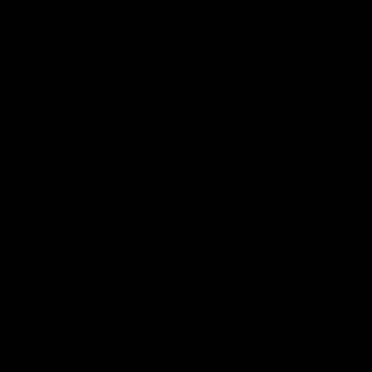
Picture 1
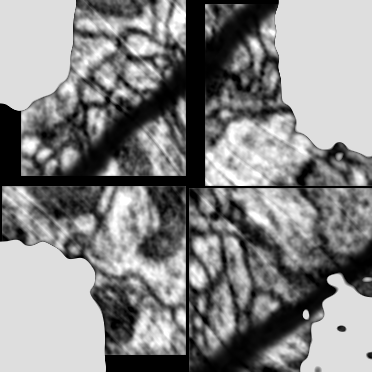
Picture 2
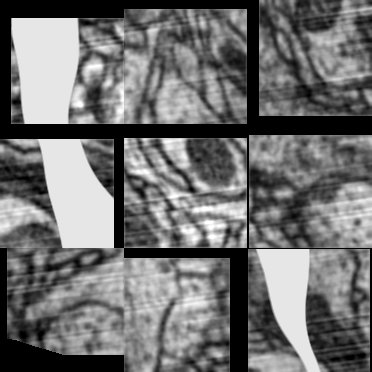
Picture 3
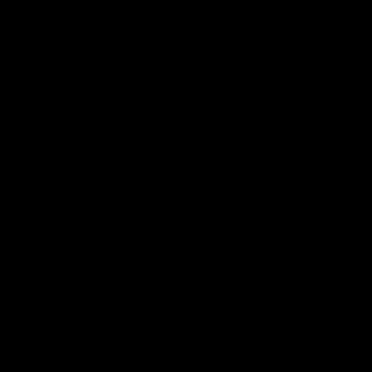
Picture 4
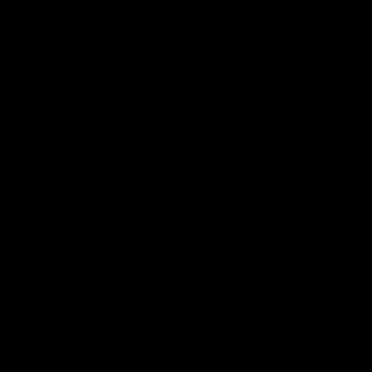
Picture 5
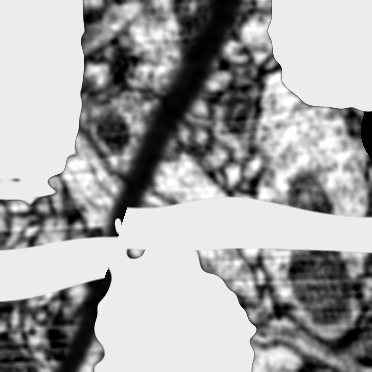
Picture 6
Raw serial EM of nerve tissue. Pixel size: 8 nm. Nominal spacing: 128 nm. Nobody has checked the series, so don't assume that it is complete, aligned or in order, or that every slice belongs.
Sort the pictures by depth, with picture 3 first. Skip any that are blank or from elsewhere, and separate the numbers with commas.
3, 2, 6

